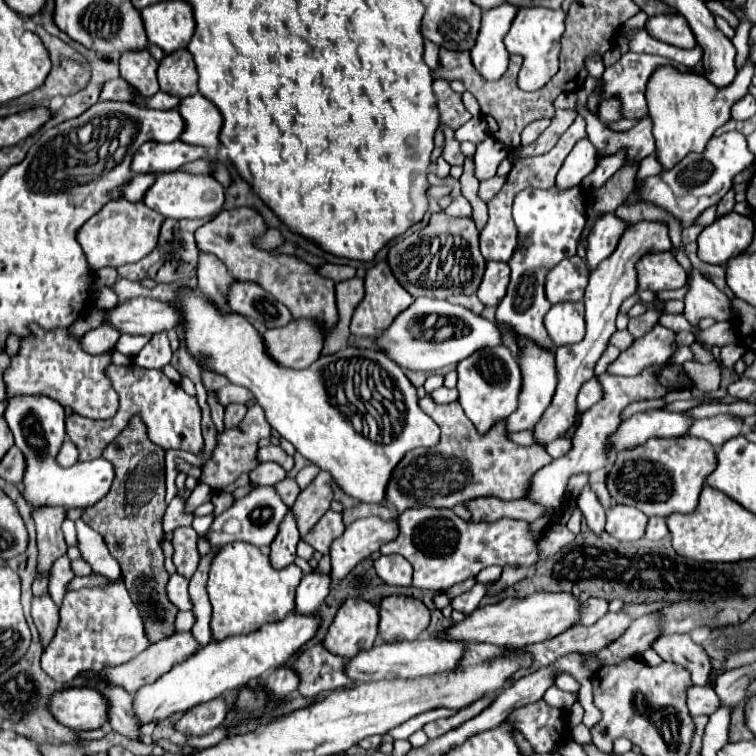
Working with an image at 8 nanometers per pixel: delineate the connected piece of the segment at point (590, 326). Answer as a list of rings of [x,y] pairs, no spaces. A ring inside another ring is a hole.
[[[640,221],[632,227],[628,227],[616,247],[616,251],[602,263],[598,269],[590,273],[590,281],[584,293],[584,305],[586,305],[586,335],[580,343],[574,345],[564,345],[556,349],[556,367],[558,367],[558,387],[554,393],[554,399],[550,407],[544,411],[542,419],[536,423],[534,439],[536,445],[546,447],[550,441],[562,437],[572,425],[576,417],[576,395],[582,383],[594,377],[594,363],[602,355],[602,351],[608,345],[610,335],[616,331],[616,315],[624,299],[636,293],[638,289],[638,275],[636,275],[636,263],[648,255],[648,253],[658,253],[658,251],[670,251],[670,237],[668,237],[668,227],[658,221]]]

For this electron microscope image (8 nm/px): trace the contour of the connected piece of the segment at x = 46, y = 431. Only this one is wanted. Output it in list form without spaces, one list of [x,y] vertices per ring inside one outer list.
[[[14,395],[8,399],[4,419],[14,433],[16,445],[26,457],[24,473],[24,499],[32,507],[52,505],[52,507],[90,507],[100,501],[114,481],[114,465],[108,459],[98,459],[94,463],[78,463],[80,469],[62,469],[56,463],[56,453],[64,441],[64,417],[66,411],[56,399],[46,399],[46,395]]]

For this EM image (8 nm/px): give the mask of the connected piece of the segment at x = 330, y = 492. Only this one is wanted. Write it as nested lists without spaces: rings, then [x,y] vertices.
[[[320,471],[318,477],[306,489],[300,491],[300,495],[292,507],[296,513],[298,531],[302,537],[330,509],[332,499],[334,499],[334,479],[330,479],[330,475],[326,471]]]

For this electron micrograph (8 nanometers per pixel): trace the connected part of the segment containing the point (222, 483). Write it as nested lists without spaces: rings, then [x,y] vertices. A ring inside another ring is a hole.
[[[254,405],[248,409],[246,417],[242,419],[242,423],[234,429],[224,429],[218,433],[216,439],[216,447],[210,455],[210,459],[206,459],[202,463],[202,475],[198,479],[198,483],[208,485],[214,493],[222,491],[224,487],[232,485],[242,473],[250,473],[254,467],[258,467],[258,441],[260,439],[268,439],[270,437],[270,425],[264,419],[264,411],[260,405]]]

